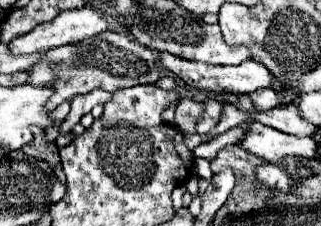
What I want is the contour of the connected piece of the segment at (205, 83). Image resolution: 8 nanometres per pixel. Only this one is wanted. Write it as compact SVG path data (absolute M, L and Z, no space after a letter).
M160 54L160 60L168 70L172 70L178 78L182 78L190 88L206 90L206 92L228 90L228 92L250 94L250 92L254 92L258 88L270 88L274 84L274 80L276 80L270 74L270 70L266 70L266 66L262 66L260 62L254 62L254 60L246 60L246 62L238 64L238 66L210 66L210 64L178 58L178 56L172 56L172 54Z

